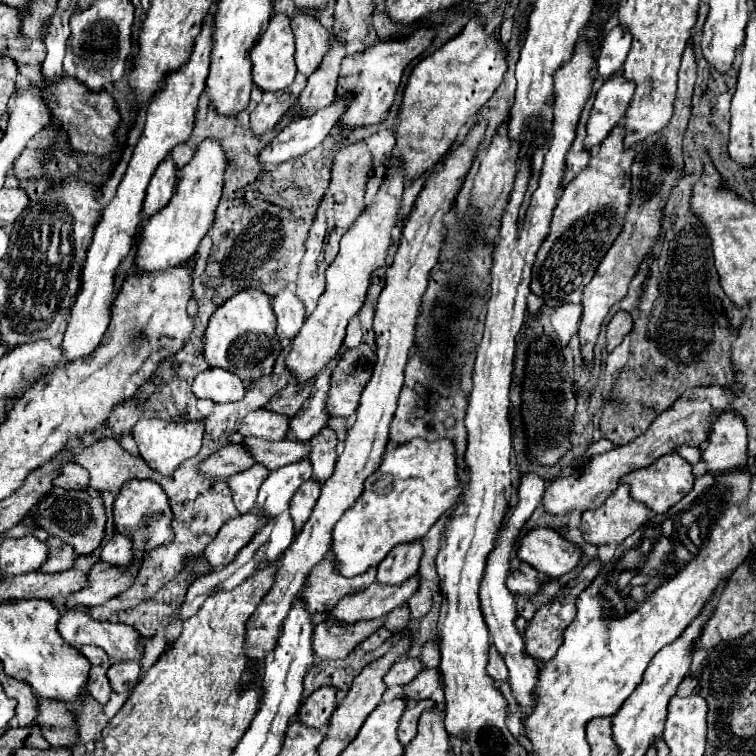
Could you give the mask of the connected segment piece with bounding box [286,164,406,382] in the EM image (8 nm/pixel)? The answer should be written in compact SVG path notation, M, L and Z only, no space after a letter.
M394 164L392 176L382 182L382 188L374 196L374 202L368 208L364 208L364 212L342 236L340 252L326 270L326 290L320 296L316 310L304 320L302 330L292 340L292 350L286 358L286 366L300 382L312 380L332 358L340 354L346 326L350 318L362 308L372 274L386 264L386 254L392 246L392 230L400 220L404 186L404 170L400 164Z

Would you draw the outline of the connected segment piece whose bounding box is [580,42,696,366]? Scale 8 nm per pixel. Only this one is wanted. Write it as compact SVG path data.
M688 42L682 58L682 66L678 72L678 94L674 102L674 116L670 118L668 126L662 128L656 136L648 136L642 144L638 144L638 154L632 164L632 206L626 216L624 232L616 238L612 248L606 252L602 264L598 266L592 282L584 288L582 294L582 322L580 322L580 344L582 344L582 356L586 364L590 366L594 356L592 348L596 344L596 336L600 332L600 324L608 316L610 308L620 302L626 292L628 284L634 278L638 264L642 258L648 254L648 250L654 246L658 234L660 234L660 220L662 220L662 208L668 202L668 196L678 182L680 170L684 166L682 158L682 136L690 118L690 108L692 108L692 92L694 92L694 82L696 82L696 58L694 58L694 44Z

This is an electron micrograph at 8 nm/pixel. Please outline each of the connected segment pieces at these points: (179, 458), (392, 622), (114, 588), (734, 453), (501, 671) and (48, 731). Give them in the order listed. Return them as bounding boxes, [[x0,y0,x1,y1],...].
[[134,420,204,476],[384,606,410,634],[64,562,136,610],[702,410,748,472],[488,646,508,680],[36,700,78,748]]

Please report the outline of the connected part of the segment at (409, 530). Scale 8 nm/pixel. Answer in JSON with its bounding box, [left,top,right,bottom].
[332,438,464,584]

